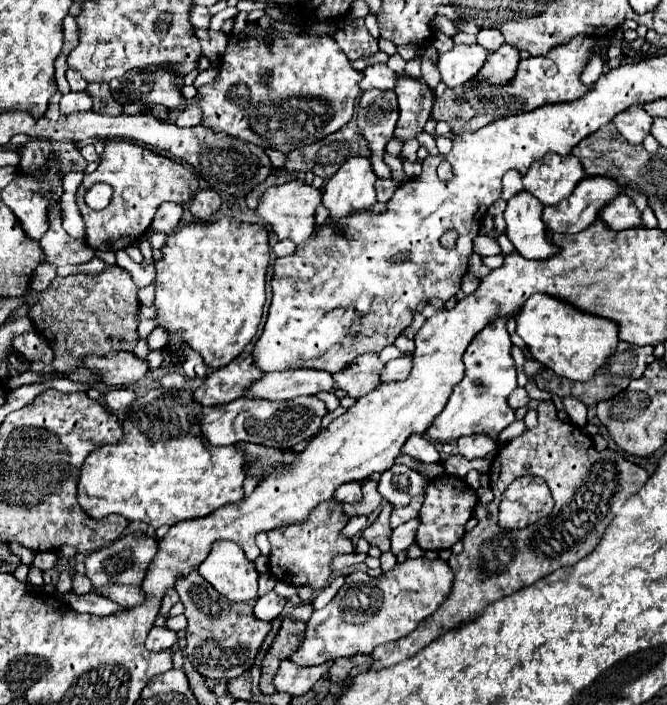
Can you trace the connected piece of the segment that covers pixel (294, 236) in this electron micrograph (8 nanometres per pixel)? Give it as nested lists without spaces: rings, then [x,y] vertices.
[[[301,179],[287,181],[283,185],[273,185],[265,191],[265,195],[259,201],[257,213],[263,217],[265,225],[269,225],[279,239],[291,239],[293,243],[305,243],[305,239],[311,237],[315,231],[315,211],[321,203],[321,191],[315,189],[311,183],[305,183]]]

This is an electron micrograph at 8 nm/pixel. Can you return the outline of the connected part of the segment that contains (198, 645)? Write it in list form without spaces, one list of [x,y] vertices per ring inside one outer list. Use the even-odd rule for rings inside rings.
[[[193,569],[189,575],[177,579],[175,589],[185,605],[187,625],[187,657],[209,681],[229,681],[253,667],[255,657],[271,631],[271,625],[253,615],[253,601],[233,603],[219,595],[201,575]]]

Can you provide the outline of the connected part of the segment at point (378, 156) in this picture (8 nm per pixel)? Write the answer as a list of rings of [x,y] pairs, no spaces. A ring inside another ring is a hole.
[[[365,91],[355,109],[357,125],[361,127],[363,139],[369,143],[369,161],[377,177],[391,177],[389,165],[383,161],[385,145],[393,137],[393,129],[399,117],[395,91]]]

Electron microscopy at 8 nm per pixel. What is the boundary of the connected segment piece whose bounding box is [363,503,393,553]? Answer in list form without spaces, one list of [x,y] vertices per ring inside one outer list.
[[[385,503],[383,509],[381,509],[381,513],[379,513],[379,517],[377,517],[377,521],[375,521],[373,525],[369,525],[367,529],[363,529],[363,537],[365,537],[371,545],[377,545],[383,553],[391,549],[391,533],[393,533],[391,523],[389,523],[391,511],[393,511],[393,509],[389,507],[389,503]]]

